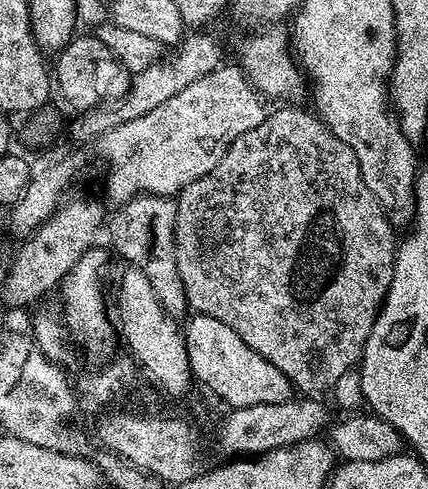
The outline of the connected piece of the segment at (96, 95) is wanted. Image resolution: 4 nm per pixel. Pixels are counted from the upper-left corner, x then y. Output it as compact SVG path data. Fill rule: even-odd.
M76 36L71 43L58 51L59 58L53 62L53 82L57 87L57 94L64 98L75 112L93 110L97 106L106 106L125 96L131 86L132 75L113 56L101 39L88 36Z

